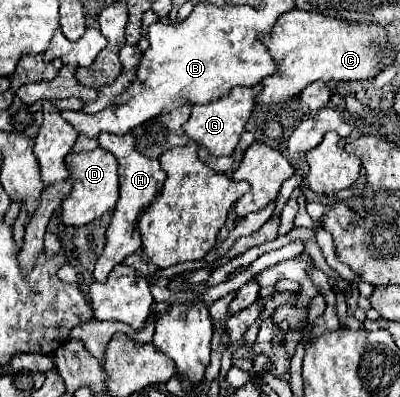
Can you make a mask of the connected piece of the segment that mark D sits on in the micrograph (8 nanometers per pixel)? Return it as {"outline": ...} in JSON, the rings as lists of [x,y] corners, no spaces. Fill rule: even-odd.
{"outline":[[[102,147],[88,153],[70,153],[66,163],[72,167],[74,189],[68,199],[62,203],[62,223],[72,227],[82,227],[94,219],[100,219],[104,213],[112,211],[118,203],[118,159],[104,151]]]}

